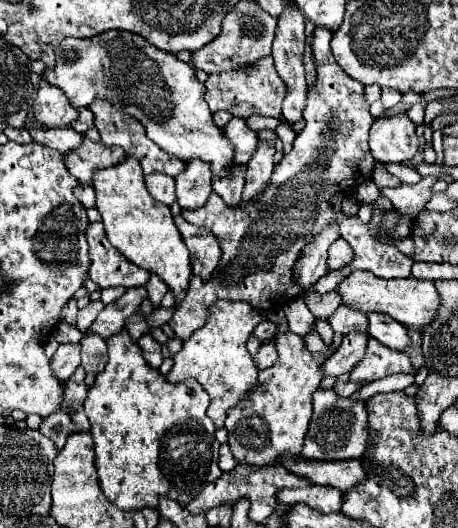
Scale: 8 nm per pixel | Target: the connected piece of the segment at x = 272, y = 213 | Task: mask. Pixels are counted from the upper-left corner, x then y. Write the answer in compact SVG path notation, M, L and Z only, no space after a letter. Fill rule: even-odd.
M314 28L310 48L316 66L316 80L314 86L308 88L308 102L304 106L306 128L296 136L294 150L284 154L280 164L276 164L266 190L258 198L242 202L238 208L226 206L218 194L212 194L202 208L182 210L182 216L190 224L208 226L224 250L224 266L218 266L210 280L204 280L202 284L190 282L186 300L170 320L171 328L183 342L198 328L202 328L210 304L220 298L248 300L260 312L280 310L298 298L302 288L294 284L292 266L304 248L302 244L306 244L304 240L310 240L332 222L338 222L340 236L350 244L354 258L348 266L328 272L326 278L314 286L314 292L332 292L338 288L338 280L344 280L352 270L368 270L380 278L410 276L410 268L414 264L412 258L404 256L392 244L378 242L370 224L360 222L358 216L332 212L330 198L336 192L354 188L356 178L360 176L372 180L372 170L378 160L370 156L368 148L368 128L372 126L374 118L370 114L370 106L364 102L364 84L350 80L350 76L342 72L330 52L330 40L330 28ZM318 180L324 180L324 192L302 192L302 184L312 190L318 186Z

